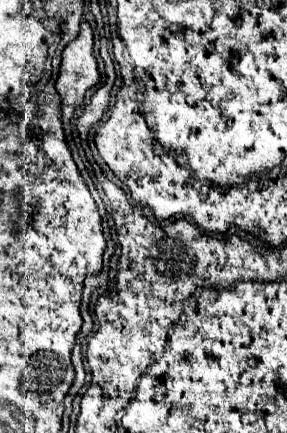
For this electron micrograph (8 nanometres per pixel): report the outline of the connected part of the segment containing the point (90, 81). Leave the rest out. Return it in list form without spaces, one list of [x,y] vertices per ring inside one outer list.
[[[81,22],[79,36],[69,42],[63,50],[63,66],[57,78],[57,92],[63,106],[63,124],[69,126],[75,108],[83,106],[87,90],[97,86],[101,80],[97,60],[93,56],[93,30],[89,22]]]

